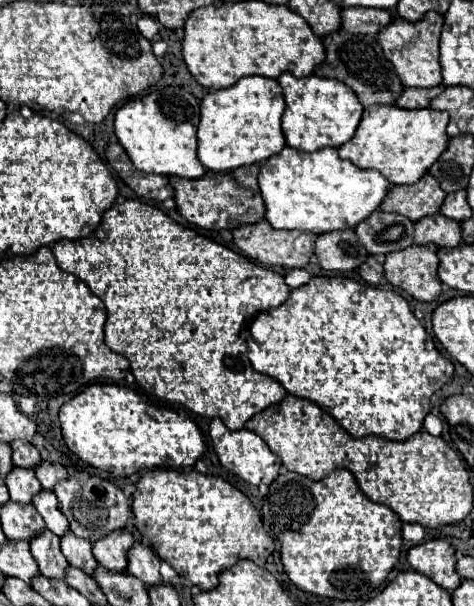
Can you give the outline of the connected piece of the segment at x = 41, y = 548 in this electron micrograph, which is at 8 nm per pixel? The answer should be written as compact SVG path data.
M45 528L41 534L31 538L29 544L31 544L31 554L37 560L39 570L41 570L43 576L47 576L47 578L65 578L67 560L61 554L61 548L59 548L59 536L55 536L53 532L49 532Z

